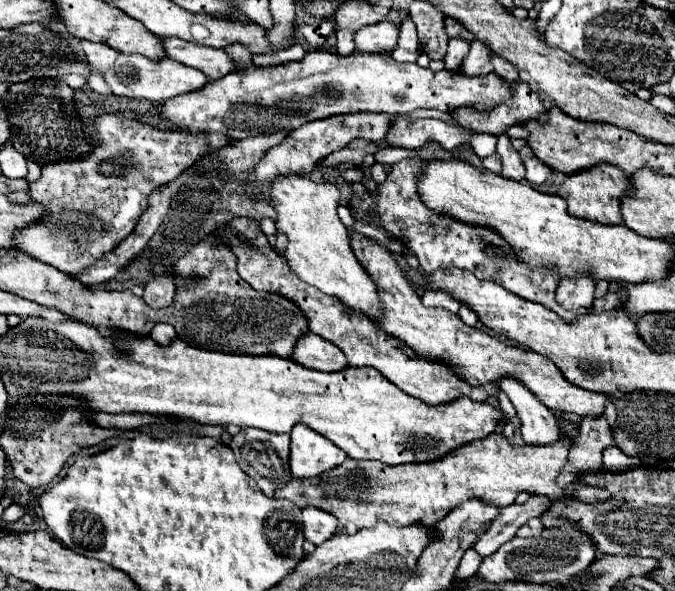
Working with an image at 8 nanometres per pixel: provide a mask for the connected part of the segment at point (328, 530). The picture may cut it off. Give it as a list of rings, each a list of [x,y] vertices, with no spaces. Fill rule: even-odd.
[[[304,508],[302,510],[302,524],[304,524],[304,536],[312,544],[320,546],[324,540],[336,534],[338,520],[330,512],[324,512],[320,508]]]

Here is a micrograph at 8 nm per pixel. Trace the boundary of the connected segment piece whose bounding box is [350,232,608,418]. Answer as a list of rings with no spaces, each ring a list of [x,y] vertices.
[[[350,232],[350,244],[352,244],[352,250],[358,262],[366,268],[366,272],[378,286],[380,298],[384,302],[384,320],[380,320],[378,324],[382,326],[386,334],[400,338],[410,348],[416,348],[420,356],[428,356],[428,358],[432,356],[438,360],[446,360],[446,364],[452,364],[456,372],[472,386],[480,386],[486,382],[498,382],[504,376],[512,376],[524,382],[554,412],[574,412],[582,418],[600,416],[604,412],[604,406],[608,400],[604,394],[576,388],[572,382],[564,380],[562,372],[548,358],[528,348],[510,346],[498,340],[496,336],[470,328],[460,320],[458,314],[452,314],[444,308],[424,308],[418,292],[404,276],[394,254],[386,250],[384,246],[376,244],[374,240],[358,232]]]

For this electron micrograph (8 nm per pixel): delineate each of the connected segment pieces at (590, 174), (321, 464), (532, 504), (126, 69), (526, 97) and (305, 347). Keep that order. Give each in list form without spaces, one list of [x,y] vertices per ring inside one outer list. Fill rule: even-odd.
[[[598,164],[574,174],[568,174],[558,188],[558,196],[568,202],[568,214],[584,220],[594,220],[600,224],[622,224],[620,216],[620,196],[628,188],[628,176],[622,168],[614,164]]]
[[[296,424],[290,432],[290,470],[294,478],[318,476],[346,460],[346,454],[312,428]]]
[[[530,496],[526,504],[510,504],[500,510],[496,520],[492,520],[492,526],[474,542],[474,548],[480,556],[494,554],[504,542],[512,540],[520,526],[524,526],[530,518],[542,516],[542,512],[550,506],[550,500],[546,496]]]
[[[120,54],[114,68],[106,74],[106,80],[108,80],[112,92],[118,96],[164,102],[178,94],[188,94],[188,92],[200,90],[208,82],[208,76],[204,76],[204,72],[198,72],[196,68],[188,68],[170,58],[148,60],[146,56],[140,56],[140,54]]]
[[[516,82],[512,90],[512,98],[504,104],[498,104],[488,110],[474,110],[474,108],[458,108],[454,118],[476,132],[486,134],[502,134],[508,126],[526,122],[526,120],[544,120],[544,106],[538,96],[528,88],[524,82]]]
[[[308,332],[306,336],[302,336],[292,352],[292,360],[296,360],[298,364],[312,368],[312,370],[320,370],[320,372],[332,372],[332,370],[344,370],[346,364],[346,356],[338,352],[338,348],[324,340],[322,336],[316,336],[312,332]]]

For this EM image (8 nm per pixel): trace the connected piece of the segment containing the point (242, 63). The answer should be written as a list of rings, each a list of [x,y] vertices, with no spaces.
[[[232,44],[232,48],[224,48],[224,52],[236,60],[236,70],[244,70],[252,64],[252,52],[248,52],[242,44]]]

